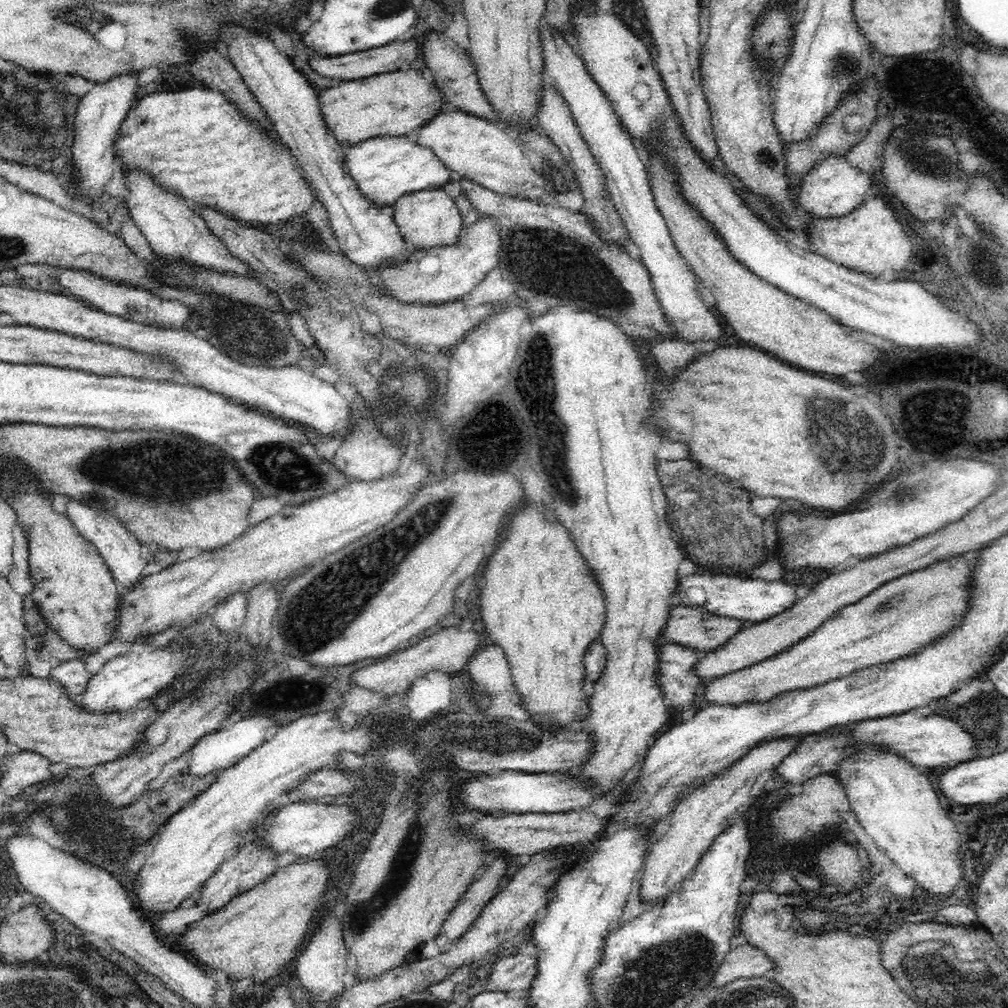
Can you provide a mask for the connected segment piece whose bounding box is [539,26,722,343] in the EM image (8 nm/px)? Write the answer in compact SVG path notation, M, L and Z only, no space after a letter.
M543 26L540 30L539 46L544 60L544 73L548 73L559 86L558 90L573 114L582 139L600 164L608 184L608 192L617 212L624 220L624 226L628 228L632 242L641 252L641 261L652 275L662 310L678 327L678 334L673 337L691 343L718 340L722 336L718 318L712 314L710 307L704 304L704 298L696 288L695 274L691 266L680 256L673 243L665 216L662 216L653 197L652 175L648 174L648 169L640 160L630 138L623 134L611 103L606 101L602 89L590 79L582 58L578 58L560 31L552 26Z

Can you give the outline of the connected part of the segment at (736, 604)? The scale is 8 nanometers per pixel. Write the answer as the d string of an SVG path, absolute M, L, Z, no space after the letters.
M728 575L682 576L677 581L679 589L676 604L704 607L708 612L718 616L760 623L785 613L796 604L796 590L800 586L786 584L786 581L786 577L777 582L766 582L761 579L742 579Z

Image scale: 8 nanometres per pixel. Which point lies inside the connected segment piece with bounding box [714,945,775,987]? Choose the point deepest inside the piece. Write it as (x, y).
(743, 962)

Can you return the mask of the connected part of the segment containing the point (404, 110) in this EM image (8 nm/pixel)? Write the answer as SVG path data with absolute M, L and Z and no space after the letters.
M408 70L406 74L388 71L364 79L344 81L337 88L325 88L318 94L325 126L337 136L338 143L350 143L351 146L376 136L412 136L447 107L447 101L440 99L440 91L438 84L428 83L422 77L422 72Z

